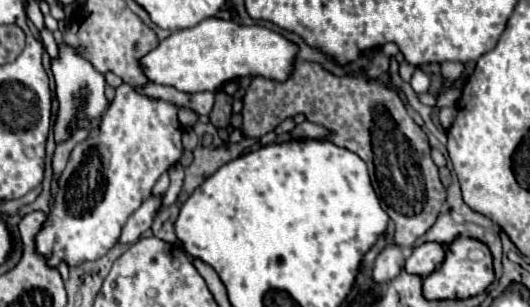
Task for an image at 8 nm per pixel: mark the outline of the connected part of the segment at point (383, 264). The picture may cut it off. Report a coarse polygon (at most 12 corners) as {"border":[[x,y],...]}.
{"border":[[386,246],[372,268],[372,280],[384,284],[402,270],[400,246]]}

